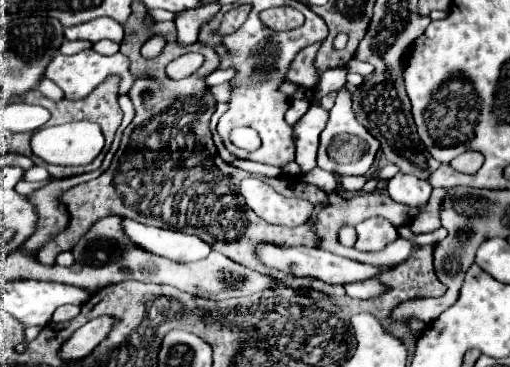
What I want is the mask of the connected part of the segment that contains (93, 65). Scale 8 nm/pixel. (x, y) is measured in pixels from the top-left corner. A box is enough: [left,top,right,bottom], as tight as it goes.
[46,49,132,99]

